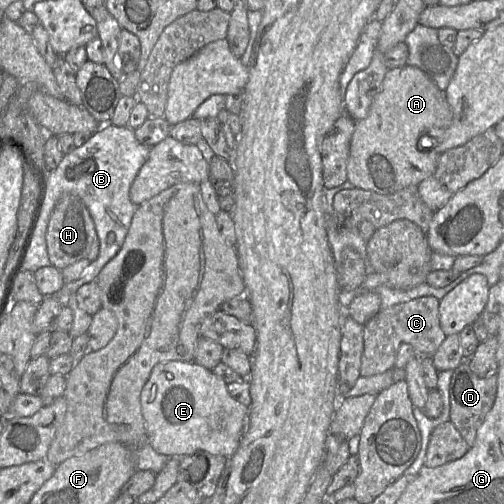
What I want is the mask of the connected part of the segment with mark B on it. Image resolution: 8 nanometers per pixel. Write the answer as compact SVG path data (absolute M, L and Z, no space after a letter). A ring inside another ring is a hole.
M107 123L92 134L82 146L74 148L64 155L58 166L46 176L46 193L33 232L22 270L36 271L51 265L45 234L51 212L63 194L78 196L87 207L94 222L99 240L99 253L95 260L83 270L79 279L64 283L60 290L52 295L65 305L69 296L85 283L96 280L103 266L112 259L121 248L127 235L131 219L137 207L129 198L129 189L139 169L149 156L150 148L142 145L135 137L134 130L127 126L115 126Z

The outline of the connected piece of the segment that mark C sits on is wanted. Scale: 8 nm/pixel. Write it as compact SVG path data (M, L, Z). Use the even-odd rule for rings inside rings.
M432 296L417 298L380 310L364 325L364 349L360 376L369 377L395 368L401 344L410 344L417 356L433 356L446 338L439 321L439 300Z

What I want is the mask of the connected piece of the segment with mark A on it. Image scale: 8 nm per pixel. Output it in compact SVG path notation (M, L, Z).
M410 65L389 69L367 117L355 121L347 161L347 181L355 188L379 194L391 194L411 185L419 185L435 172L441 155L432 147L423 151L420 148L420 137L429 130L444 130L451 125L452 120L453 113L446 100L445 91L440 90L425 72Z

